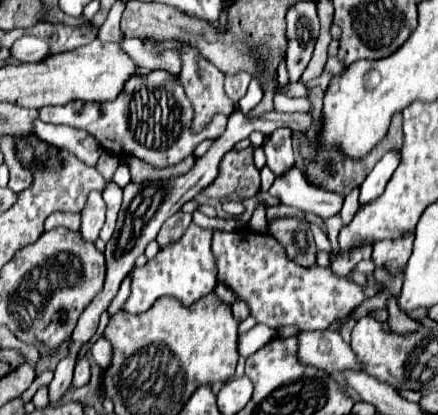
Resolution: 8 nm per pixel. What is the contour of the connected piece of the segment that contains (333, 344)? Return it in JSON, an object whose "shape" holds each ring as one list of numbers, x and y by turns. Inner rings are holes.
{"shape":[[307,331,299,333,299,359,305,365,333,371,363,371,353,349,337,331]]}

